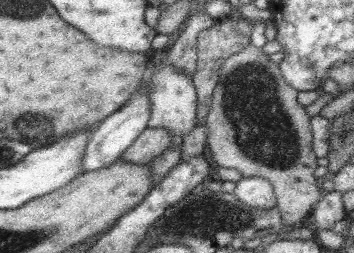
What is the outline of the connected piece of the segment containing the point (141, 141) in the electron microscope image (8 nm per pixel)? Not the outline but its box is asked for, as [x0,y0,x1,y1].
[118,127,171,166]

